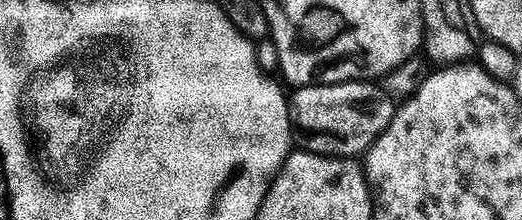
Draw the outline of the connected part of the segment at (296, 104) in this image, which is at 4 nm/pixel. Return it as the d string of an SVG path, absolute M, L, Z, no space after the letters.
M343 78L318 85L319 101L315 104L315 84L294 89L287 101L294 143L305 152L322 152L329 156L362 153L389 126L397 107L396 101L367 78Z

